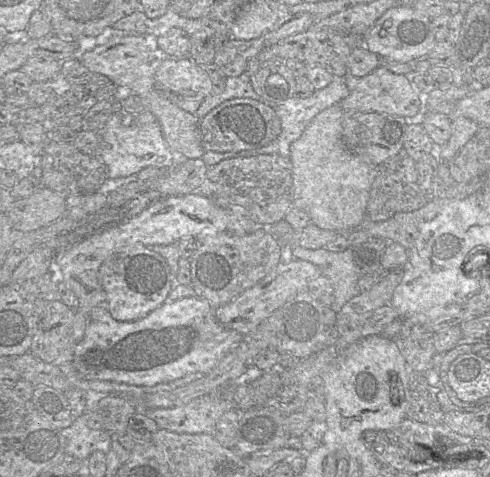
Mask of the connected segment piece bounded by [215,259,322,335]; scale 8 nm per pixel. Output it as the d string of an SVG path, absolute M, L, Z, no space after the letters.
M293 259L289 263L280 262L258 284L247 289L229 303L215 307L217 319L222 325L238 331L242 335L252 333L290 297L300 291L308 290L310 281L321 273L315 264L306 260Z

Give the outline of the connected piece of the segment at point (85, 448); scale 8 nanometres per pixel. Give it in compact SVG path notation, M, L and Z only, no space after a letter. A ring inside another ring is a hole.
M86 412L75 418L72 424L59 430L64 437L65 453L81 460L86 460L94 451L108 453L111 450L111 433L107 430L94 430L87 425Z

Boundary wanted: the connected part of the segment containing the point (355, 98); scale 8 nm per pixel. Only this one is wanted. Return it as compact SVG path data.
M379 66L363 77L355 77L349 71L344 77L349 89L348 96L340 102L344 111L377 112L412 117L422 111L424 106L425 97L415 88L408 75L396 74Z

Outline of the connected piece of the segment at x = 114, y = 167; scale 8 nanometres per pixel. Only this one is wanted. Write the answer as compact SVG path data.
M112 112L106 125L95 132L100 134L100 159L107 166L107 179L97 190L102 194L135 181L138 173L146 167L173 168L172 152L179 152L168 145L157 118L151 112Z

